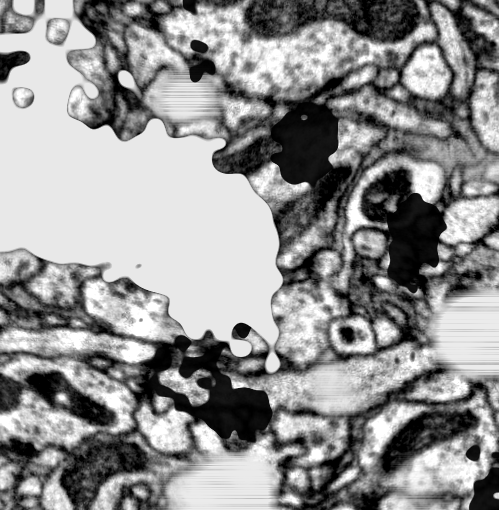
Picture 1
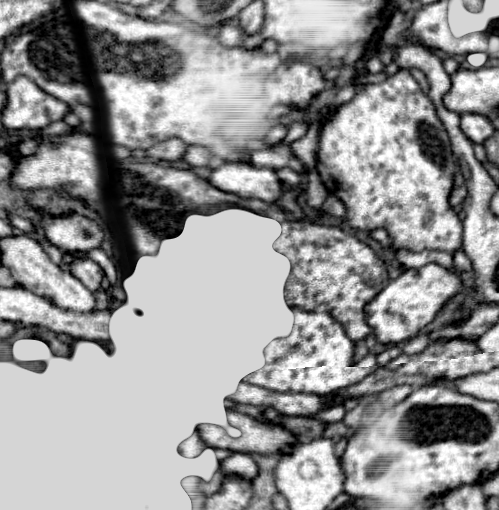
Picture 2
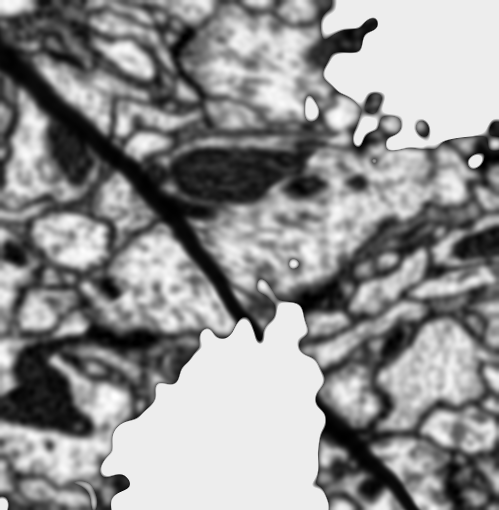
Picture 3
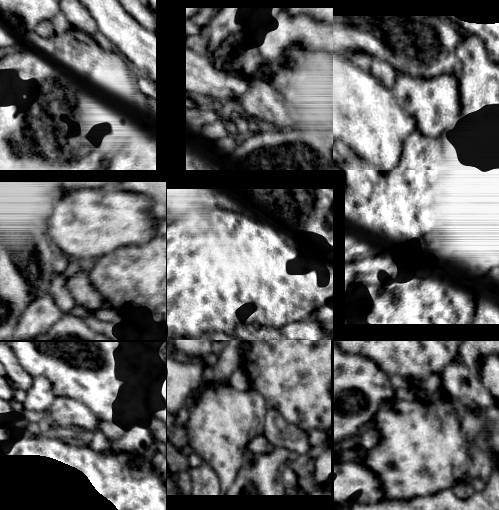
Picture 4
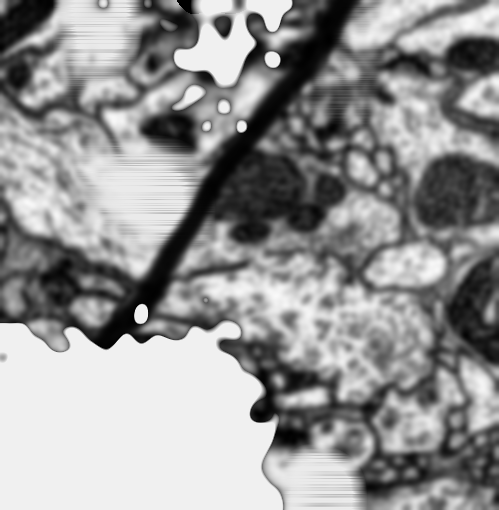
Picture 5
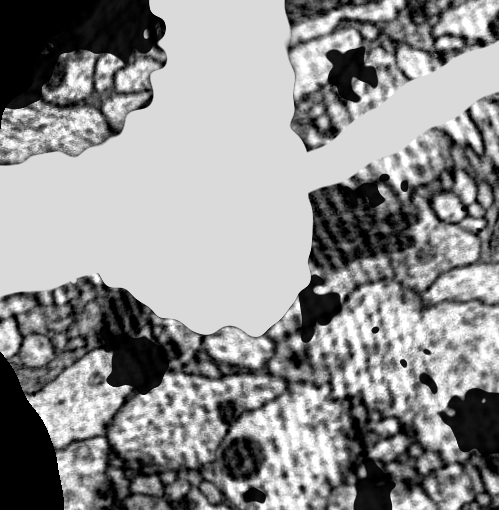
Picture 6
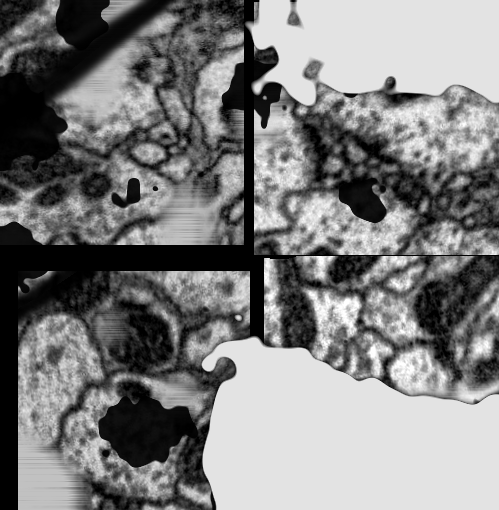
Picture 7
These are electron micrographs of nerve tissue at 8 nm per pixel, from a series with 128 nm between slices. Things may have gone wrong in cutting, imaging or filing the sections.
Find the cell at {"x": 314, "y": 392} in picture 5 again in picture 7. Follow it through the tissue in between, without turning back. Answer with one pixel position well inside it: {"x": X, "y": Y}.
{"x": 331, "y": 165}

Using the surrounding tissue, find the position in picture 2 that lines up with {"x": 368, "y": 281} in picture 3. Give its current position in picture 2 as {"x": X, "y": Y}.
{"x": 90, "y": 293}

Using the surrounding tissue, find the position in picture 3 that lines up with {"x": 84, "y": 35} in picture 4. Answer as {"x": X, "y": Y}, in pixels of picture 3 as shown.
{"x": 62, "y": 65}

